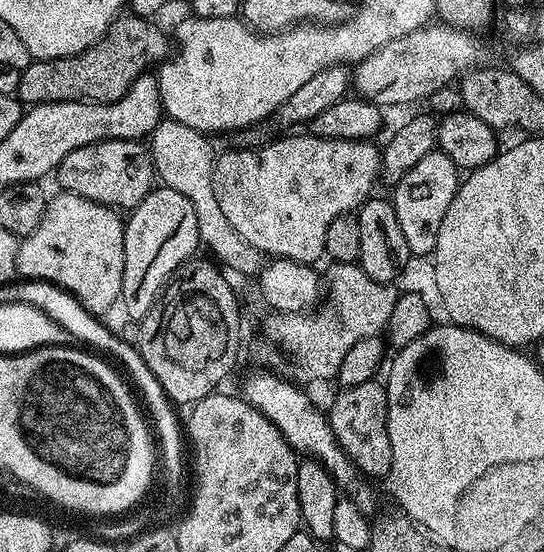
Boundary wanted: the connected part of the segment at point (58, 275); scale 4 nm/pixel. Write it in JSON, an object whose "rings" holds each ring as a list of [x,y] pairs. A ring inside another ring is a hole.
{"rings":[[[59,191],[56,194],[55,198],[52,196],[48,200],[45,215],[41,215],[41,223],[37,223],[37,231],[33,231],[19,242],[17,274],[23,279],[51,281],[55,285],[60,285],[62,289],[72,293],[91,313],[101,315],[115,299],[123,295],[124,218],[109,206],[99,205],[76,193]]]}

